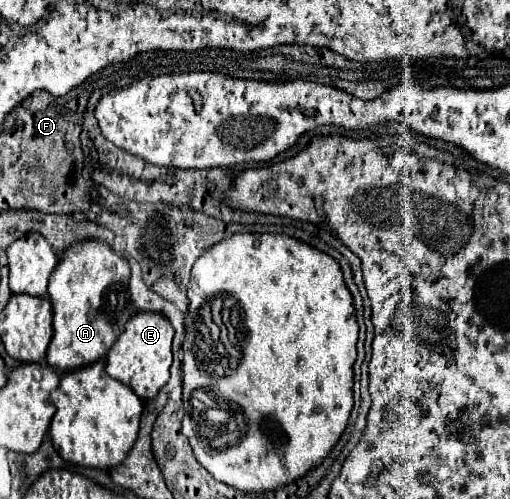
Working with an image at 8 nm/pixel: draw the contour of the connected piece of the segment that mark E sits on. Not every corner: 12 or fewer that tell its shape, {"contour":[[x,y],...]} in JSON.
{"contour":[[136,313],[106,371],[140,399],[168,383],[174,327]]}

